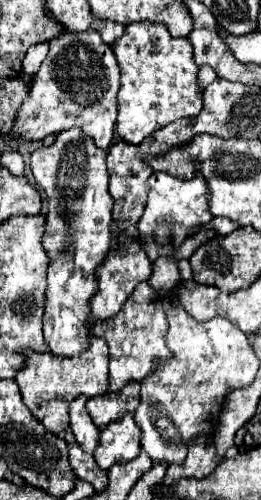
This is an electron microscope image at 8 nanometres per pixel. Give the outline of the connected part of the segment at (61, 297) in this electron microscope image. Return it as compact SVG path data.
M79 128L65 130L49 148L39 148L31 154L31 172L35 182L47 196L47 220L43 246L49 256L47 268L47 292L45 292L45 316L43 334L49 350L57 356L73 356L89 348L91 330L87 320L91 316L91 298L99 290L97 268L103 264L111 250L111 224L113 224L113 196L109 194L109 172L107 172L107 152L97 148L91 138L83 136Z

